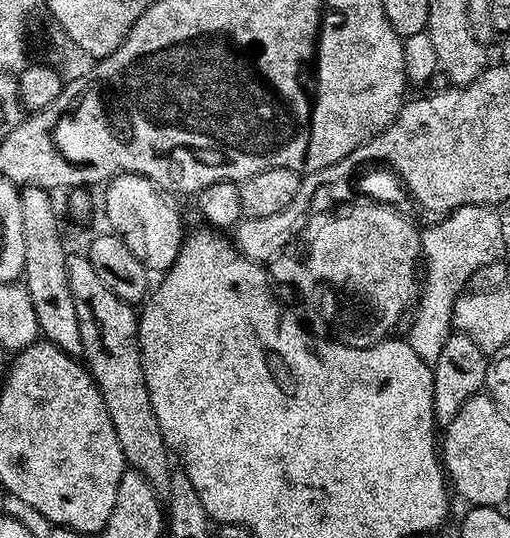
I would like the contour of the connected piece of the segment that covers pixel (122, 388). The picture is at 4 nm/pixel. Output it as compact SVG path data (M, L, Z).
M72 254L67 261L67 282L66 286L69 288L69 294L73 297L75 306L73 308L74 322L79 322L79 331L77 330L77 339L81 344L81 351L83 347L82 358L85 360L86 366L91 372L92 379L95 380L95 384L99 386L99 392L103 394L103 400L107 406L107 412L111 414L111 420L115 426L115 438L121 441L121 449L125 453L128 464L139 474L144 475L147 479L151 480L152 484L160 485L159 483L167 483L169 479L169 471L167 473L167 454L169 454L169 448L163 438L161 429L159 428L159 422L155 416L154 405L151 403L150 390L147 387L146 378L142 372L142 353L140 351L140 316L137 314L136 308L130 303L126 303L121 297L117 297L117 293L113 293L113 289L109 289L109 285L105 285L105 281L101 281L101 277L97 277L97 269L93 269L90 258L84 257L83 259L79 255Z

